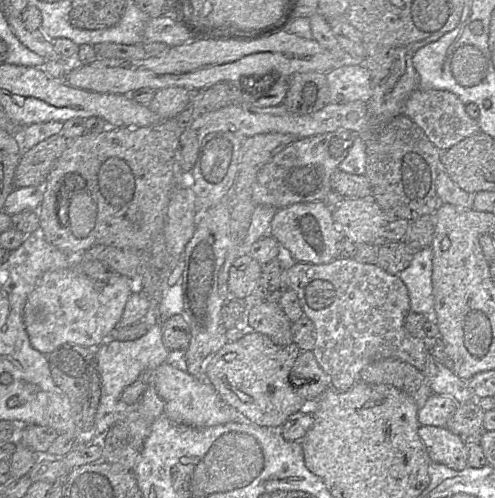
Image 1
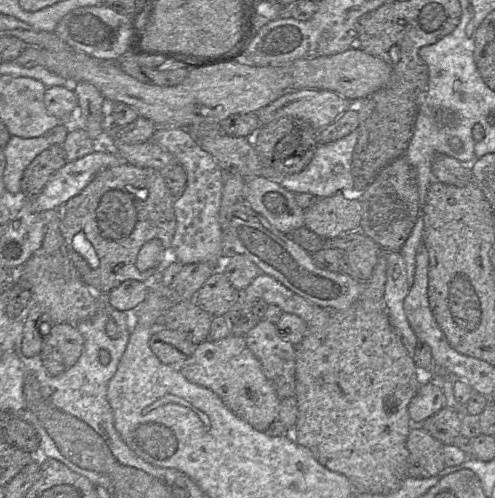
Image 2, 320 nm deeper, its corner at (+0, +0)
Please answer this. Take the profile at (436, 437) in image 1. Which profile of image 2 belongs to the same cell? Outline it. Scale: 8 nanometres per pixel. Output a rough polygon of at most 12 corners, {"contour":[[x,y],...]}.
{"contour":[[420,424],[406,446],[407,477],[430,478],[446,467],[443,443]]}

